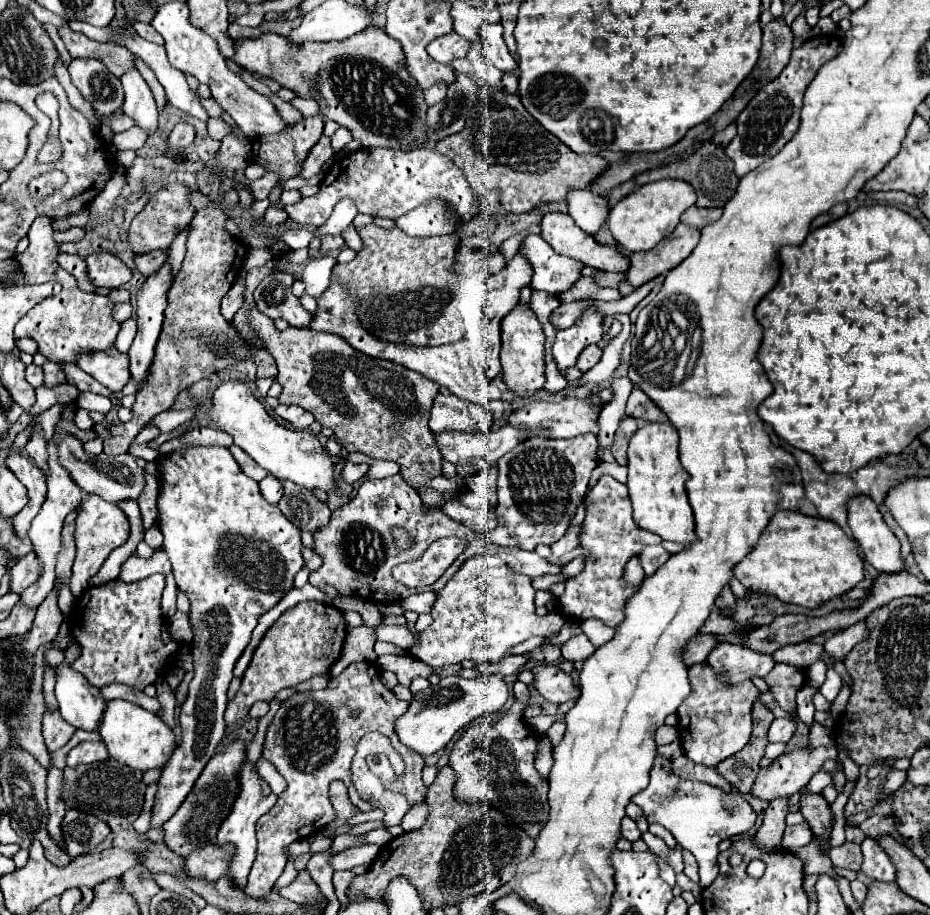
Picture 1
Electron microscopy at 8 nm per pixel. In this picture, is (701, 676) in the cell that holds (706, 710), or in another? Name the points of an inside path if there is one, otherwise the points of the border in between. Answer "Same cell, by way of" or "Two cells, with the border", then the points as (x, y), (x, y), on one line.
Same cell, by way of (703, 694)

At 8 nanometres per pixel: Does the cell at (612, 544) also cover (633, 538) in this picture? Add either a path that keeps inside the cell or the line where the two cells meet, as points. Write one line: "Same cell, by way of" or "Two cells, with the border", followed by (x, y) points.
Same cell, by way of (623, 541)

